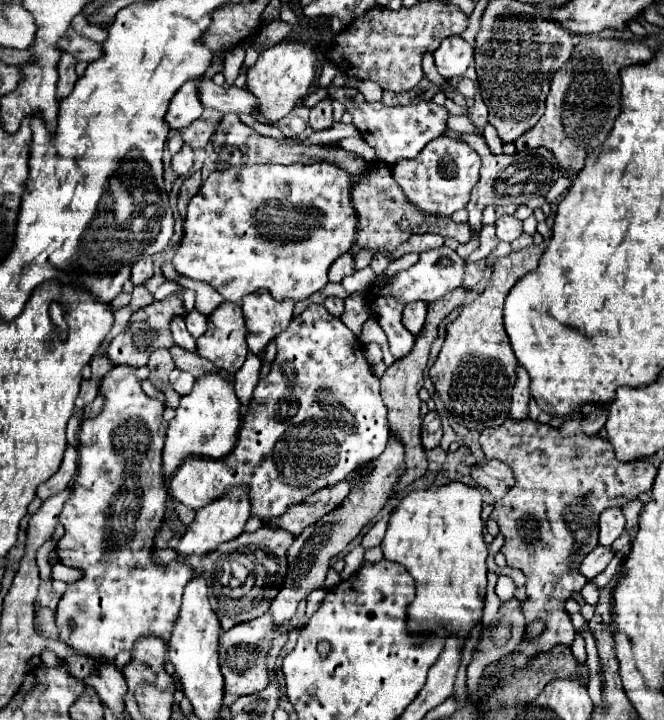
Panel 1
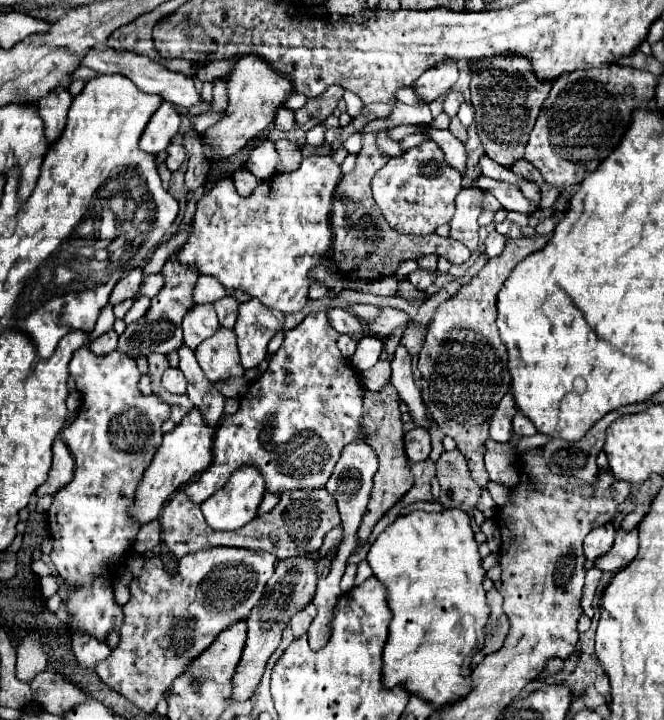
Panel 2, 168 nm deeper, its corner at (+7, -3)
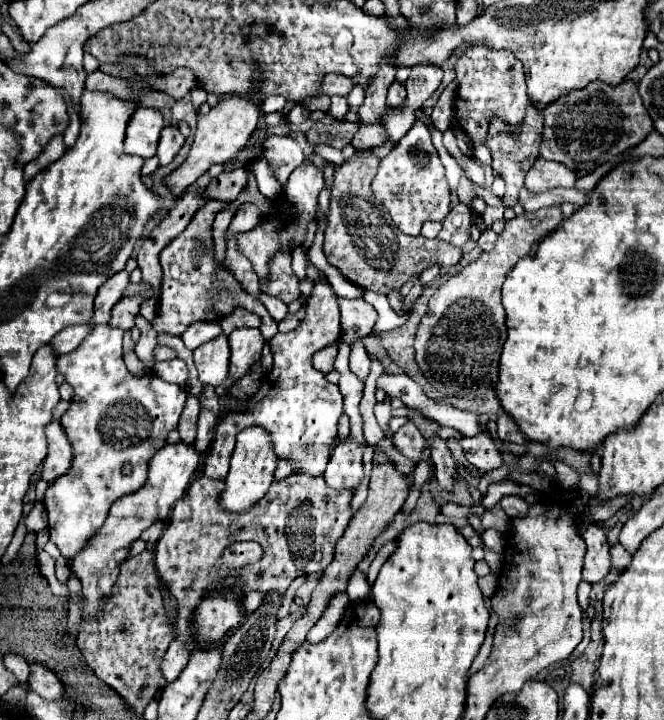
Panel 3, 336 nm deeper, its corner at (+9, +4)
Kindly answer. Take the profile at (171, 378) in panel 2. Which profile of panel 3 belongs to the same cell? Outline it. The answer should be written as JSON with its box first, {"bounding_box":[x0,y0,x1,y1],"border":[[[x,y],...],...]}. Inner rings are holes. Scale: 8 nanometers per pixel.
{"bounding_box":[153,358,187,386],"border":[[[173,358],[173,360],[165,360],[165,362],[155,362],[153,372],[163,378],[165,382],[173,382],[183,386],[187,382],[187,366],[183,360]]]}

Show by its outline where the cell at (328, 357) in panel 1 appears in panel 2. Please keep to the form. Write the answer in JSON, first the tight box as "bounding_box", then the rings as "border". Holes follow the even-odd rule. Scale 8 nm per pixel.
{"bounding_box":[183,311,363,505],"border":[[[325,311],[307,315],[295,329],[291,329],[291,331],[285,333],[285,341],[283,341],[281,349],[271,357],[269,369],[263,373],[263,377],[261,377],[259,381],[251,383],[251,387],[247,389],[245,397],[241,399],[239,411],[237,411],[235,415],[225,415],[225,417],[221,419],[221,423],[219,423],[219,427],[217,427],[217,431],[215,431],[215,437],[213,437],[213,441],[215,441],[215,443],[213,443],[213,461],[211,461],[209,469],[205,469],[195,481],[191,481],[191,483],[183,489],[183,491],[187,493],[187,497],[189,497],[193,503],[201,505],[205,499],[209,499],[209,495],[213,495],[217,489],[221,489],[221,487],[227,483],[227,479],[231,477],[231,473],[237,471],[237,469],[239,469],[241,465],[245,465],[245,463],[255,463],[255,465],[259,467],[259,471],[261,471],[263,477],[265,477],[267,491],[273,491],[273,493],[283,493],[283,491],[289,491],[289,489],[319,489],[319,487],[323,487],[323,485],[327,483],[327,479],[329,479],[329,475],[331,475],[331,471],[333,471],[333,467],[335,467],[335,463],[337,463],[337,457],[341,455],[343,447],[345,447],[347,443],[353,443],[353,441],[363,441],[363,433],[361,433],[361,427],[359,427],[361,417],[363,417],[361,377],[349,367],[349,361],[343,359],[343,355],[339,353],[339,349],[337,349],[337,339],[339,339],[339,335],[337,335],[337,331],[333,331],[333,327],[331,327],[331,323],[329,323]]]}

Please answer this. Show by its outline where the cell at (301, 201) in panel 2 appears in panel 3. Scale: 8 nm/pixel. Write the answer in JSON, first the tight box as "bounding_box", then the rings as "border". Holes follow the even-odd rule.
{"bounding_box":[235,158,325,284],"border":[[[305,158],[303,164],[297,166],[291,172],[285,190],[277,198],[271,200],[273,202],[273,214],[263,218],[253,230],[241,232],[241,234],[235,236],[237,248],[253,264],[253,270],[259,276],[259,284],[267,284],[269,282],[269,268],[271,268],[273,258],[279,252],[291,254],[297,246],[303,244],[305,234],[307,234],[307,224],[313,222],[315,216],[317,216],[317,196],[323,190],[323,186],[325,186],[323,170],[317,168],[311,160]],[[277,214],[285,214],[283,220],[279,220],[281,216],[277,216]]]}

